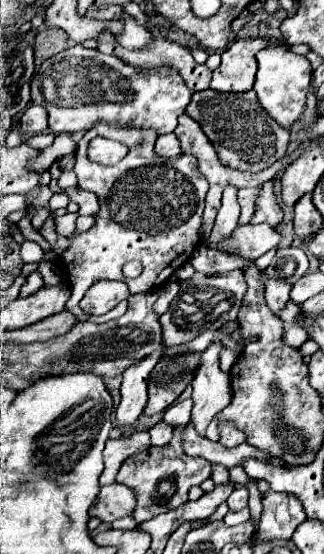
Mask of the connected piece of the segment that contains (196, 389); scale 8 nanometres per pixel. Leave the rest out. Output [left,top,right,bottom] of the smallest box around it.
[193,340,233,436]

